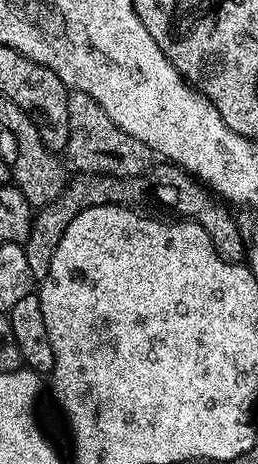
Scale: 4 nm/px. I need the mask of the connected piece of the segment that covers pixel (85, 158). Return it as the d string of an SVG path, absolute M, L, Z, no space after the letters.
M71 91L68 98L68 142L65 155L70 156L69 163L74 163L78 170L96 176L141 176L152 167L150 148L144 146L144 142L132 138L132 134L120 130L120 126L116 126L116 122L104 114L96 98L76 91Z

